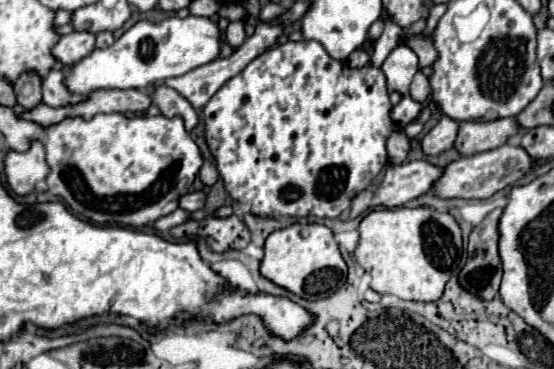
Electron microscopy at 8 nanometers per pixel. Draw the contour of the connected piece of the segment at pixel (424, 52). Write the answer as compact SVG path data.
M404 37L400 43L408 45L420 57L420 67L428 67L428 65L434 63L436 51L434 51L434 47L432 47L432 43L428 39L420 41L420 37Z

